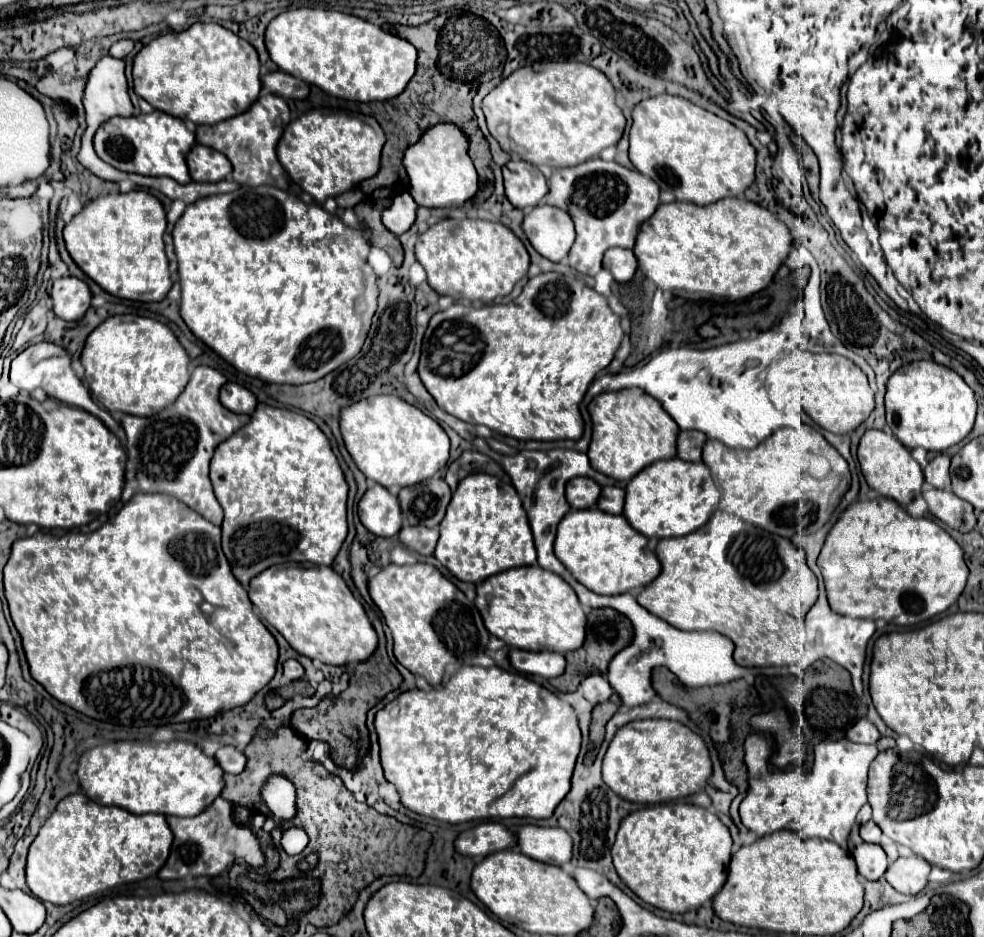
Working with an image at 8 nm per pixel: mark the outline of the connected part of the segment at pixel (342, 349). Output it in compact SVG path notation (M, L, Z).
M270 185L262 187L240 187L226 195L212 195L204 197L192 205L186 207L184 215L178 219L172 231L174 237L174 249L178 257L178 275L182 283L182 307L180 315L190 327L190 331L204 341L210 349L214 349L224 361L228 361L234 369L240 373L246 373L250 377L258 377L266 383L286 383L286 385L302 385L312 383L316 379L322 379L324 375L332 373L356 353L360 353L364 339L368 335L372 317L378 307L378 285L376 285L376 273L368 265L368 251L370 245L362 237L362 231L346 227L336 215L330 215L320 205L306 205L298 197Z

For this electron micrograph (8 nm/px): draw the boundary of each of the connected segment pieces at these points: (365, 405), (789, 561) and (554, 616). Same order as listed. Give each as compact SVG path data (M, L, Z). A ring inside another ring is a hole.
M376 395L342 409L340 431L358 469L392 493L430 479L448 463L450 439L440 423L396 395Z
M718 505L718 511L710 517L710 521L706 525L702 525L698 531L688 533L684 537L672 537L672 539L662 539L656 547L656 555L660 557L662 563L662 573L656 577L656 581L652 581L650 585L646 585L640 593L638 593L638 603L642 607L646 607L650 613L656 613L658 617L662 617L664 621L668 621L670 625L674 625L676 629L682 631L716 631L722 633L724 637L728 637L736 649L734 649L734 661L742 667L772 667L772 665L796 665L800 661L800 657L804 655L804 645L806 645L806 631L804 631L804 619L806 613L810 611L810 607L816 603L818 599L818 581L816 575L812 573L812 569L806 565L806 555L786 537L768 533L764 529L758 529L742 519L738 519L736 515L724 513Z
M540 565L516 567L482 581L476 589L476 607L490 635L516 649L548 649L568 653L582 647L586 637L586 611L570 585Z

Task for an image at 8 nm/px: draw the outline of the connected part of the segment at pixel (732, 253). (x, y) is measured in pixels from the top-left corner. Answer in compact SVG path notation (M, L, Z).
M744 197L720 199L710 203L708 207L700 207L694 203L668 203L660 205L656 213L644 221L638 231L638 239L634 245L634 253L638 257L638 267L642 273L660 287L668 289L684 289L684 291L700 291L726 299L746 299L762 289L766 289L780 265L788 259L792 251L792 233L790 229L778 221L768 209L752 203Z

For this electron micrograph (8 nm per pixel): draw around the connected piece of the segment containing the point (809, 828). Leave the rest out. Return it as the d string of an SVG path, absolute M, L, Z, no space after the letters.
M752 733L748 735L746 743L746 765L748 765L748 793L740 803L740 819L742 823L754 831L758 837L770 835L774 831L780 829L792 829L800 833L800 837L810 839L810 837L820 837L820 839L828 839L838 843L842 849L852 849L856 845L862 843L862 837L858 833L858 825L856 825L856 813L860 811L860 807L866 803L866 781L868 781L868 767L874 761L874 757L878 755L876 745L860 745L860 743L852 743L848 739L840 739L840 741L820 741L816 745L816 763L814 767L802 775L800 769L776 769L770 763L772 757L772 745L768 741L768 737L760 735L760 733Z

